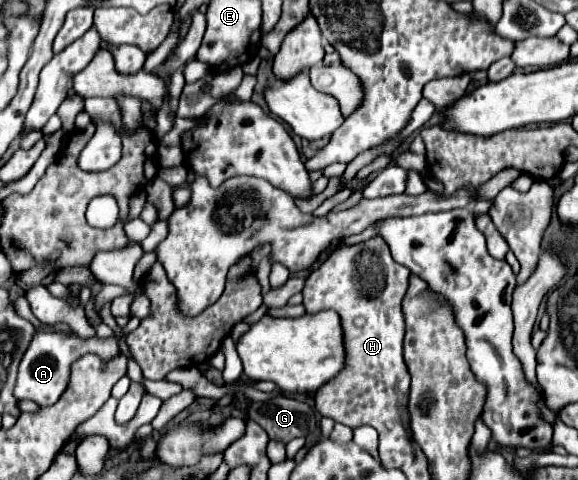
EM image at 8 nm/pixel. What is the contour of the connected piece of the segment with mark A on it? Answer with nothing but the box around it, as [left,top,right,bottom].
[16,333,120,407]

